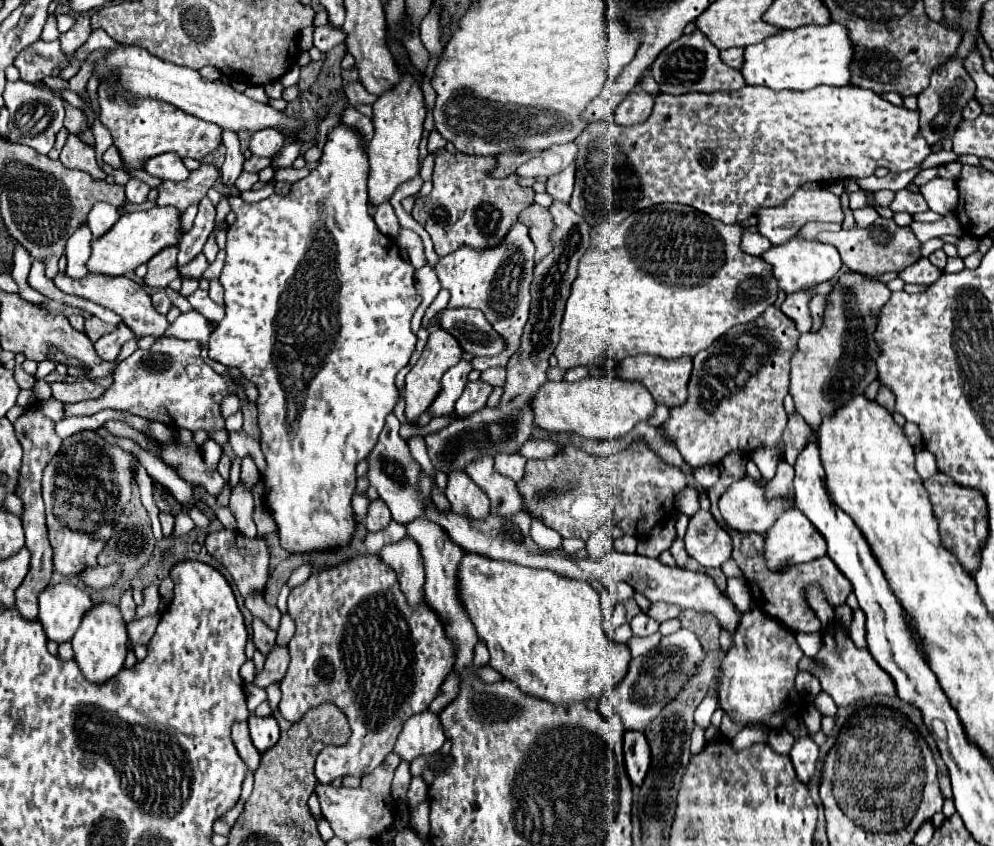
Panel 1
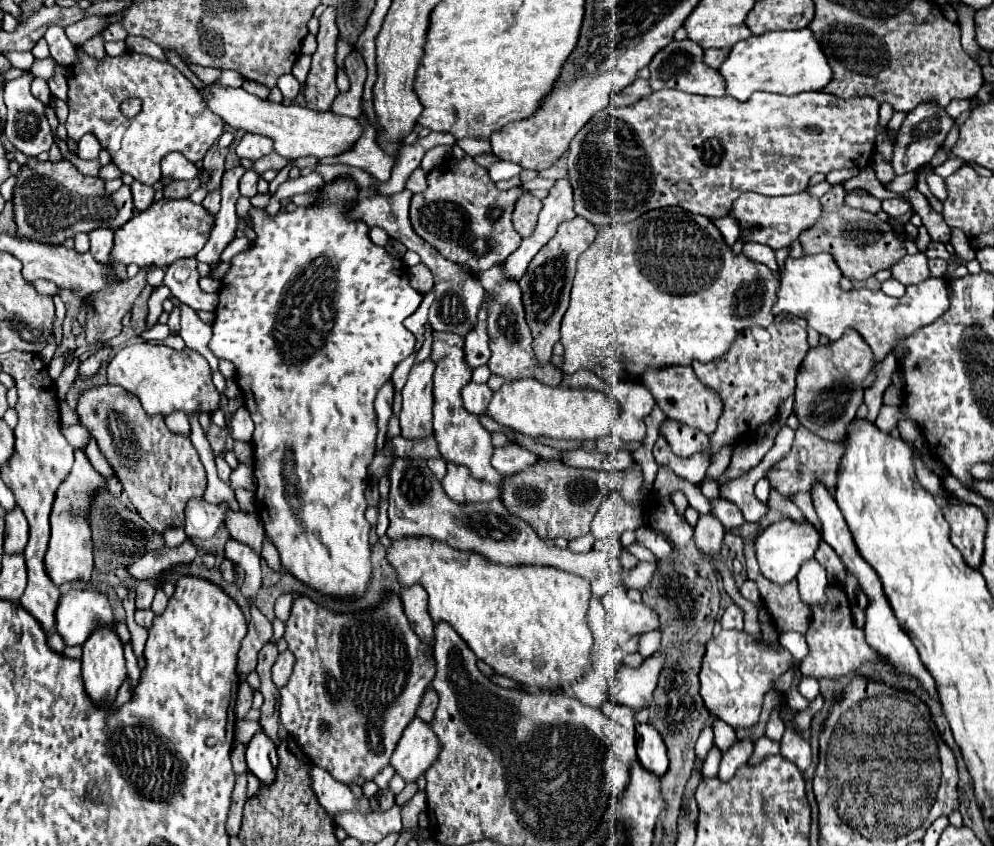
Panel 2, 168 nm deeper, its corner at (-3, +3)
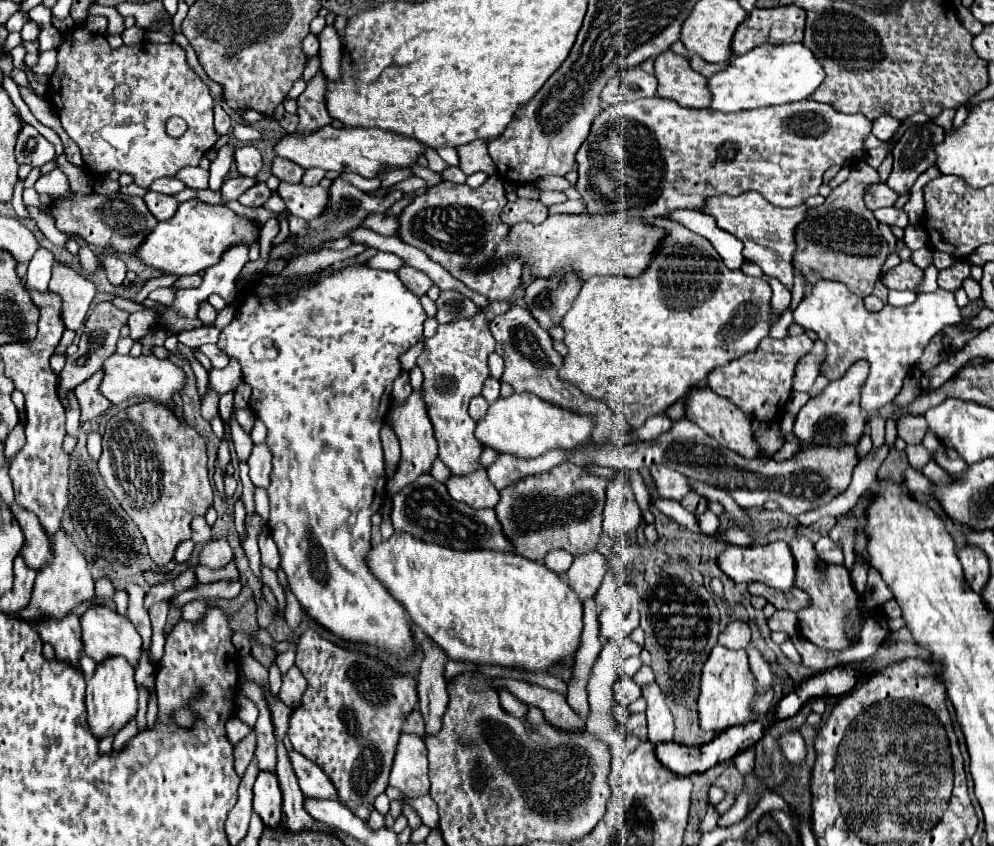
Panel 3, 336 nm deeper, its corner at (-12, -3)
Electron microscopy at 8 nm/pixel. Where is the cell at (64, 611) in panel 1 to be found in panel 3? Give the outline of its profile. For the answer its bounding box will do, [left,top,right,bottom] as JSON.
[80,605,142,667]

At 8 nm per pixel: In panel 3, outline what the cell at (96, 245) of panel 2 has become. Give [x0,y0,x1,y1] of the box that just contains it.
[104,249,126,285]

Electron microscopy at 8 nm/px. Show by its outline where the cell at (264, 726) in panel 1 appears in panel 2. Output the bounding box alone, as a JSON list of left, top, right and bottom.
[247,729,277,781]

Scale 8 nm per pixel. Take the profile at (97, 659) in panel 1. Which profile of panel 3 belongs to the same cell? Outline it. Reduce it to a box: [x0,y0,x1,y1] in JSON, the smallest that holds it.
[86,657,138,739]

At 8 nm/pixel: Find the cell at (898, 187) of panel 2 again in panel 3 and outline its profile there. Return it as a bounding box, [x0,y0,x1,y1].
[864,183,898,211]

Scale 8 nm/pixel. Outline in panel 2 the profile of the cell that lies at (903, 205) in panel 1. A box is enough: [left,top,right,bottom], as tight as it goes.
[883,197,913,217]

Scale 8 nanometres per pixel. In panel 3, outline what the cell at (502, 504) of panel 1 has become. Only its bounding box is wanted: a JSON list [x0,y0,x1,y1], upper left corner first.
[416,311,494,475]

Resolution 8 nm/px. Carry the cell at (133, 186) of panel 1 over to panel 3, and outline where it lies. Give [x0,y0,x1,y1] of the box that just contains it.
[144,191,180,221]

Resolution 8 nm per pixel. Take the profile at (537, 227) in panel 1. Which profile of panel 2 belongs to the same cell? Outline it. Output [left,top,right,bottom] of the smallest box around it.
[513,193,541,237]

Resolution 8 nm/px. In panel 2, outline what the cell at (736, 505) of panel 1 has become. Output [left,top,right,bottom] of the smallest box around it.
[711,497,745,529]

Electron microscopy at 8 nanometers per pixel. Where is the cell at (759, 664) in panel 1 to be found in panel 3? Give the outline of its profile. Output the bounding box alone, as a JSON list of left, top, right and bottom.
[696,645,756,733]

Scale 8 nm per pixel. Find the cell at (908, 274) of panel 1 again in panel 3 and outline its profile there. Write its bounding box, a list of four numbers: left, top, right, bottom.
[880,261,924,291]

